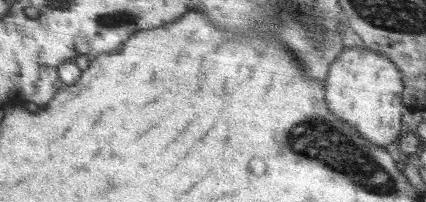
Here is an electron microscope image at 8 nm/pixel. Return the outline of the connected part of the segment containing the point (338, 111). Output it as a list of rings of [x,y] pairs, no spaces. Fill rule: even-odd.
[[[346,49],[331,65],[323,81],[333,117],[345,120],[370,144],[387,147],[401,134],[403,112],[403,80],[399,66],[393,65],[381,52],[371,49]]]

